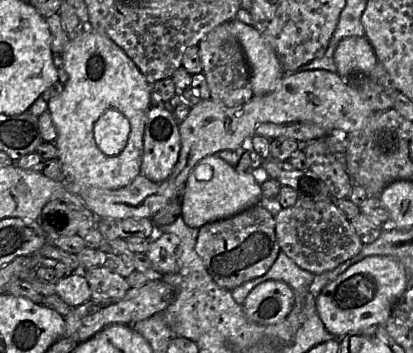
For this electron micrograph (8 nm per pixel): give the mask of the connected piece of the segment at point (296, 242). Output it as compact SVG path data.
M265 159L262 167L270 178L282 186L293 188L298 201L293 206L282 208L275 216L275 232L280 249L299 267L312 273L322 273L336 268L354 257L362 248L362 241L351 221L331 197L324 182L310 170L298 170L288 161Z

